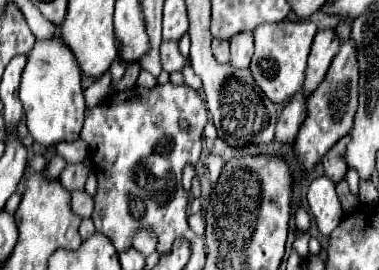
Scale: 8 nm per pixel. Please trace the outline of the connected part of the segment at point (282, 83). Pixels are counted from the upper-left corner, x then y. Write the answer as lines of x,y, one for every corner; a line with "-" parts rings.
282,20
282,22
272,22
272,24
260,24
254,30
256,50
250,62
250,70
252,70
256,84
264,90
264,94
272,102
276,104
288,102
302,88
306,58
310,54
310,46
314,42
316,30
318,30
316,24
310,20
304,20
304,22

